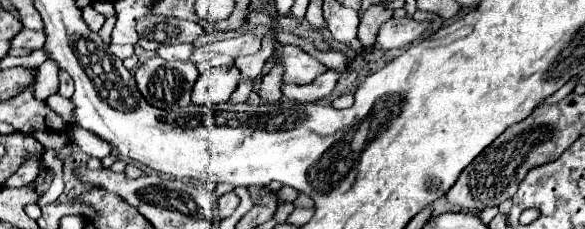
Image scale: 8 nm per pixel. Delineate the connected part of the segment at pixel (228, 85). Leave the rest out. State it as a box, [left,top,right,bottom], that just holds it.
[191,66,241,106]

